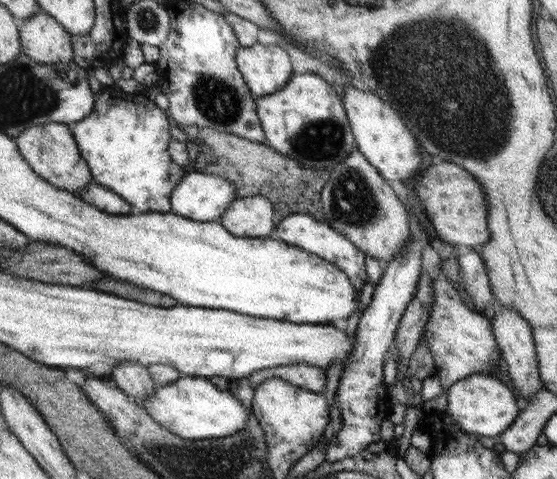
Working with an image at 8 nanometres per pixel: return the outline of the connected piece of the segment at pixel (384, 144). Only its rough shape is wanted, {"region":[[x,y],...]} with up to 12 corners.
{"region":[[344,88],[359,151],[390,182],[414,178],[420,146],[376,92]]}

